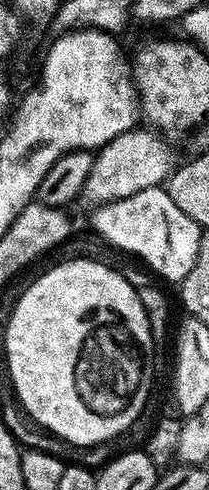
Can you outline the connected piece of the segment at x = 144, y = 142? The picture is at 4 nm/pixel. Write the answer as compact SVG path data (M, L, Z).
M142 128L124 131L124 135L116 135L116 139L97 150L92 171L88 173L80 194L83 202L86 200L90 207L97 207L109 201L124 199L128 195L136 195L136 191L157 189L174 172L176 160L173 147L166 142L169 140L153 128Z

